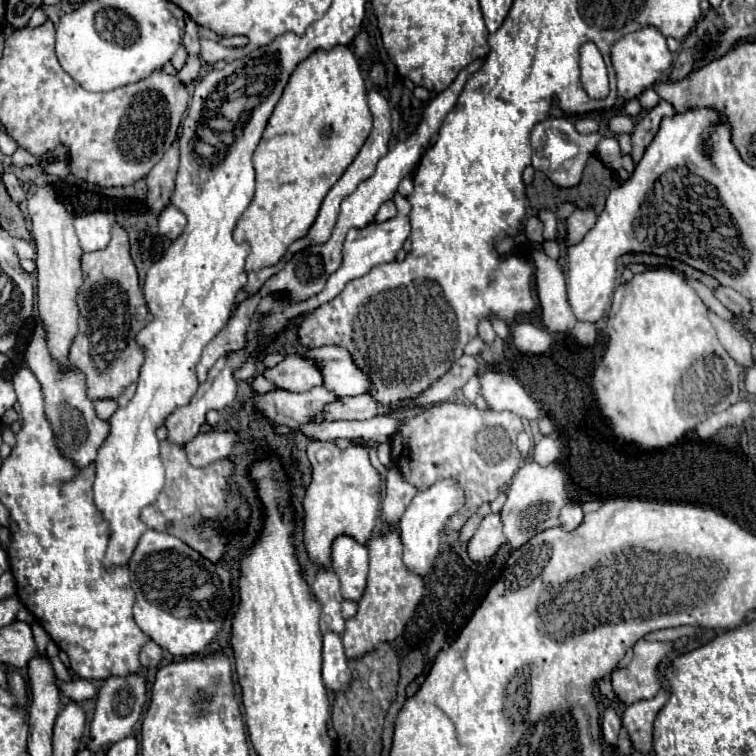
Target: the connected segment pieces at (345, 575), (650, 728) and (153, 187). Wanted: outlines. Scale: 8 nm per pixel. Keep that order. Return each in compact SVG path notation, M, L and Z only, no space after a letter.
M338 536L332 544L332 568L340 578L342 598L358 602L368 574L368 548L352 536Z
M660 690L654 698L650 700L640 700L630 704L624 714L622 714L622 722L628 728L632 746L644 754L652 752L652 740L654 740L654 720L658 716L658 712L662 710L662 706L666 704L666 700L670 698L668 690Z
M174 142L170 146L170 150L164 154L164 158L152 168L152 174L146 176L146 182L148 182L146 206L154 216L158 216L160 212L164 212L170 206L176 170L178 170L178 142Z

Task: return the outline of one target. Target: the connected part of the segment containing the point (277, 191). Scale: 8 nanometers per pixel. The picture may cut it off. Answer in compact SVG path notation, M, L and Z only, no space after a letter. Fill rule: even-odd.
M336 46L336 50L330 52L320 50L320 54L312 54L312 58L300 62L254 152L256 194L234 228L236 242L250 244L246 272L256 272L278 264L286 256L290 244L308 234L328 190L350 166L352 158L364 144L364 138L368 138L368 130L372 130L372 114L366 100L366 82L360 72L358 58L352 54L350 46Z

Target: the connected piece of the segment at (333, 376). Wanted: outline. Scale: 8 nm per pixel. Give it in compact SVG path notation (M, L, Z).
M322 346L308 350L312 358L320 358L324 362L324 386L344 396L360 396L370 392L370 376L358 368L350 356L350 352L342 346Z

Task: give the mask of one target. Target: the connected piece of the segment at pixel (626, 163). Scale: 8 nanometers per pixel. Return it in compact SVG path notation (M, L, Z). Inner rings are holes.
M610 136L610 138L602 138L600 146L596 148L596 156L598 156L610 170L614 170L614 172L620 170L620 168L624 168L626 172L632 174L632 170L634 170L632 158L620 150L618 140L616 140L614 136Z

